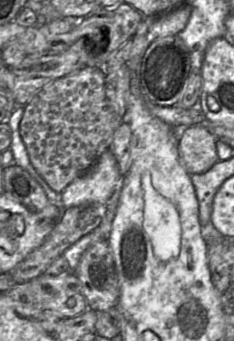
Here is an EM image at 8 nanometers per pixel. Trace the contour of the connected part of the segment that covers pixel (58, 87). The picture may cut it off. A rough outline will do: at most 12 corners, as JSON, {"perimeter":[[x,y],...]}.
{"perimeter":[[80,70],[24,107],[20,135],[57,194],[106,151],[122,118],[105,73]]}

